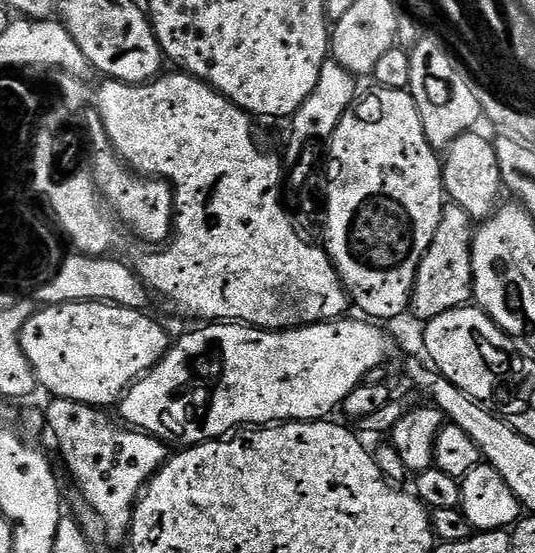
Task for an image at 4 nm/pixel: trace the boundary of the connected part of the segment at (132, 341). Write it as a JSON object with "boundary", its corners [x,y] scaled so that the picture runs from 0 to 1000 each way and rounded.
{"boundary":[[[131,546],[116,553],[86,553],[73,561],[71,568],[69,562],[56,566],[54,575],[47,582],[47,591],[39,597],[39,627],[50,644],[50,651],[58,658],[62,678],[69,682],[75,703],[79,707],[93,705],[93,714],[97,714],[99,720],[123,720],[125,723],[153,727],[164,734],[204,738],[209,727],[211,732],[224,729],[226,722],[234,718],[234,707],[239,705],[265,676],[279,675],[279,671],[301,653],[301,646],[314,637],[320,624],[320,609],[316,611],[314,600],[271,561],[230,557],[228,553],[211,552],[207,546]]]}

